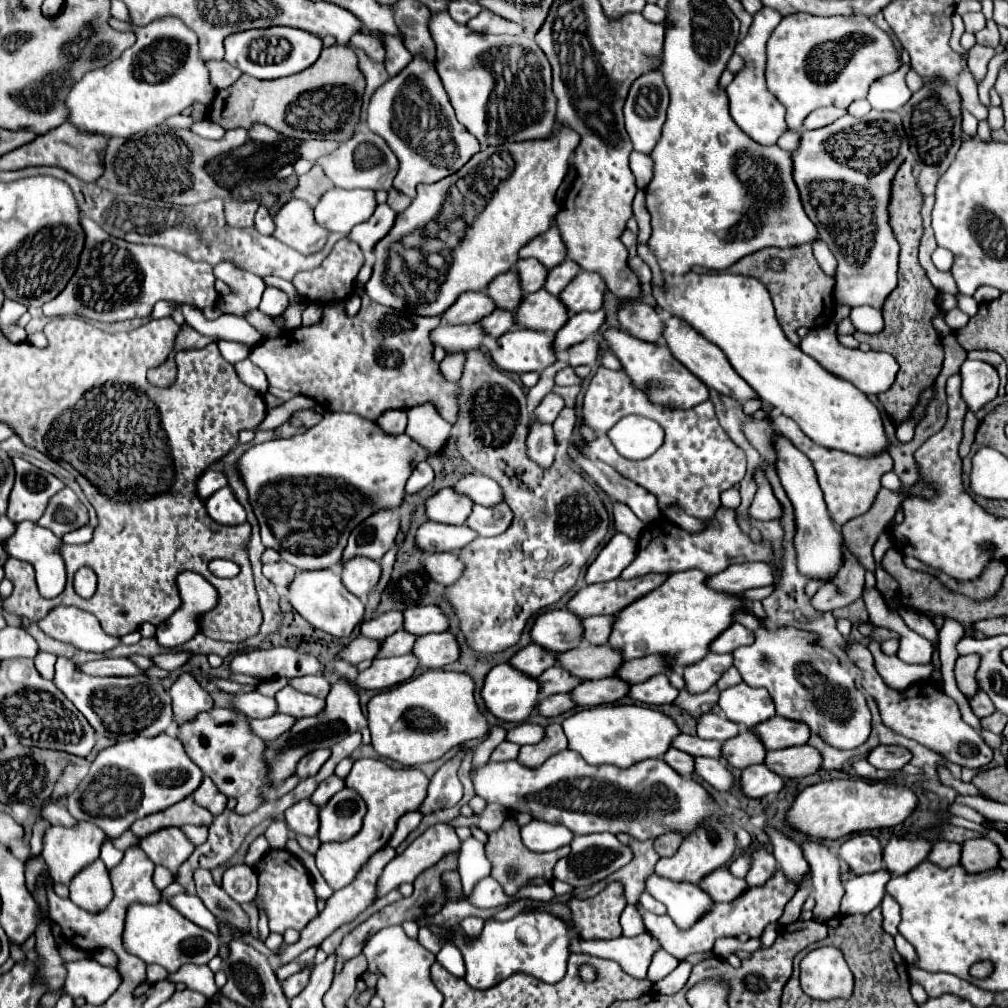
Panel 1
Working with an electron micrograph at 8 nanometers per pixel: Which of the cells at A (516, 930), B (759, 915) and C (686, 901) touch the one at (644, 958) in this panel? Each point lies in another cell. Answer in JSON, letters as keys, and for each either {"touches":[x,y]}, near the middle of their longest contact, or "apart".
{"A":{"touches":[568,944]},"B":{"touches":[654,938]},"C":"apart"}

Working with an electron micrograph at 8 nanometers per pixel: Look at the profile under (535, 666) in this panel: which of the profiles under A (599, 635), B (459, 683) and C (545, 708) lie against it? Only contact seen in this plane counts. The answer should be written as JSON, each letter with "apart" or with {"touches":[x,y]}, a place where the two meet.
{"A":"apart","B":"apart","C":"apart"}

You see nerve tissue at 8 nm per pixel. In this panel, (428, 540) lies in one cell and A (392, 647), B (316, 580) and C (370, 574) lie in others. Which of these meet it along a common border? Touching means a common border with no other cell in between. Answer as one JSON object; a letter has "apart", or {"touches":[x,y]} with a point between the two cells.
{"A":"apart","B":"apart","C":"apart"}

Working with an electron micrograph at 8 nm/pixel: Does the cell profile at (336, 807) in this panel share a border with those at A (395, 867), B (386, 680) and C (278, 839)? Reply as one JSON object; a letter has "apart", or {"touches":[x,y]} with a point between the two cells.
{"A":"apart","B":"apart","C":"apart"}

